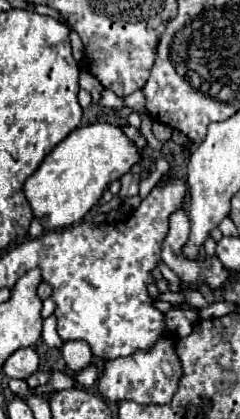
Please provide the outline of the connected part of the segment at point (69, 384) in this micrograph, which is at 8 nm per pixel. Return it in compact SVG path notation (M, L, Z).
M52 371L50 375L50 383L48 385L42 385L42 387L36 387L38 393L46 393L46 391L60 391L60 389L72 389L74 387L74 379L68 377L66 373L60 373L60 371Z

